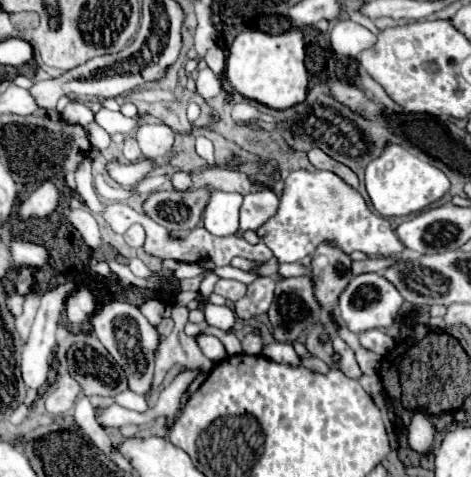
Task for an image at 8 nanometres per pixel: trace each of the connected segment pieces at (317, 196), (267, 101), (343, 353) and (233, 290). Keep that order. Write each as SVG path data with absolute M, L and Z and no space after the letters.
M297 170L291 172L283 184L279 212L257 230L257 236L273 250L279 262L297 262L313 254L323 240L337 244L345 254L361 250L367 256L395 256L405 250L389 220L373 214L363 196L333 172Z
M247 28L229 46L227 81L245 98L257 100L275 110L285 110L305 100L309 78L303 58L305 40L299 30L283 34L265 34L258 29Z
M333 336L333 348L335 352L339 352L341 360L339 360L339 368L349 376L349 378L359 378L361 370L355 362L355 352L351 350L351 346L347 342L343 342L339 336Z
M221 278L217 284L215 284L215 292L229 298L233 296L233 300L239 300L243 296L243 292L247 290L247 286L243 282L237 282L237 280L225 280Z

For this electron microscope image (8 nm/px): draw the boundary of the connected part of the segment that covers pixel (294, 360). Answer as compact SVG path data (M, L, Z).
M273 342L273 344L265 346L263 356L267 356L269 360L275 360L279 364L291 364L293 368L301 366L301 358L297 356L297 352L293 350L293 346L289 342Z

